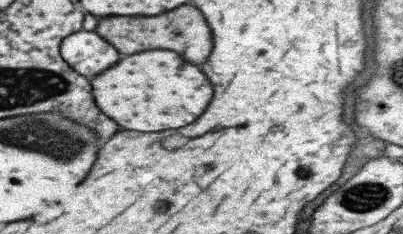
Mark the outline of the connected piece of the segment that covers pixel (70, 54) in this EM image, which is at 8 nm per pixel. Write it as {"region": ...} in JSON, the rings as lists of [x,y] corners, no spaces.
{"region":[[[93,31],[75,33],[62,40],[62,58],[89,79],[121,61],[121,53]]]}

